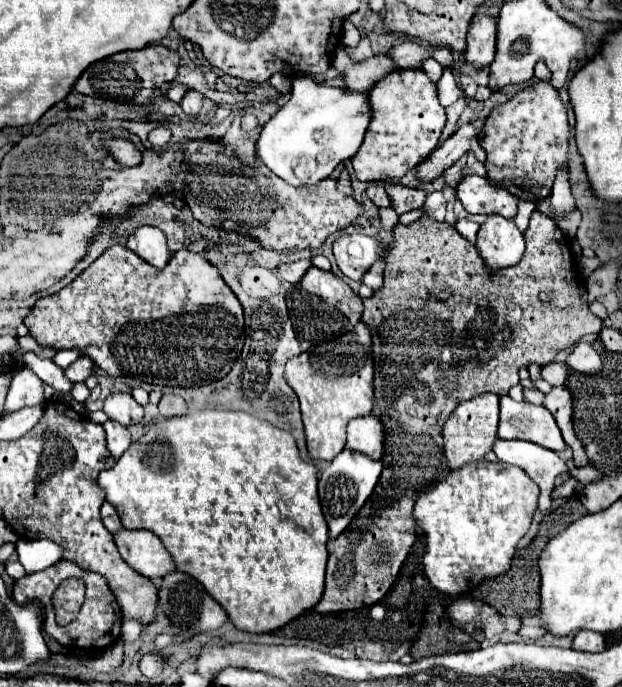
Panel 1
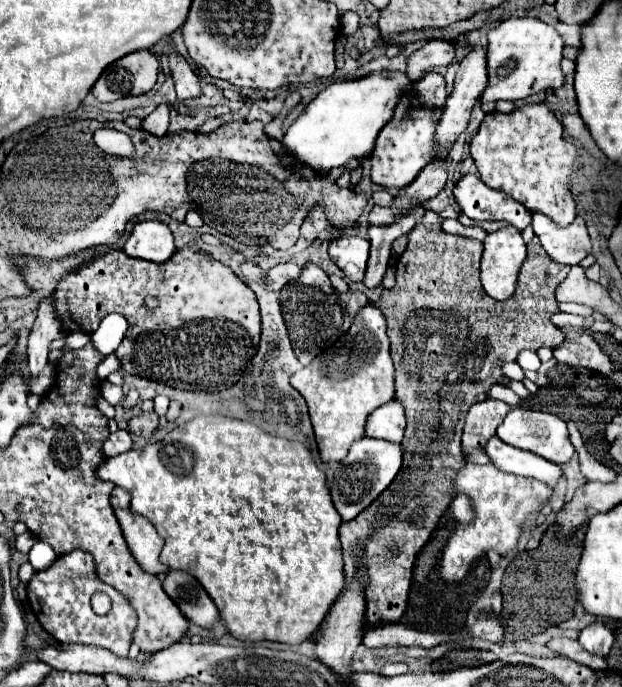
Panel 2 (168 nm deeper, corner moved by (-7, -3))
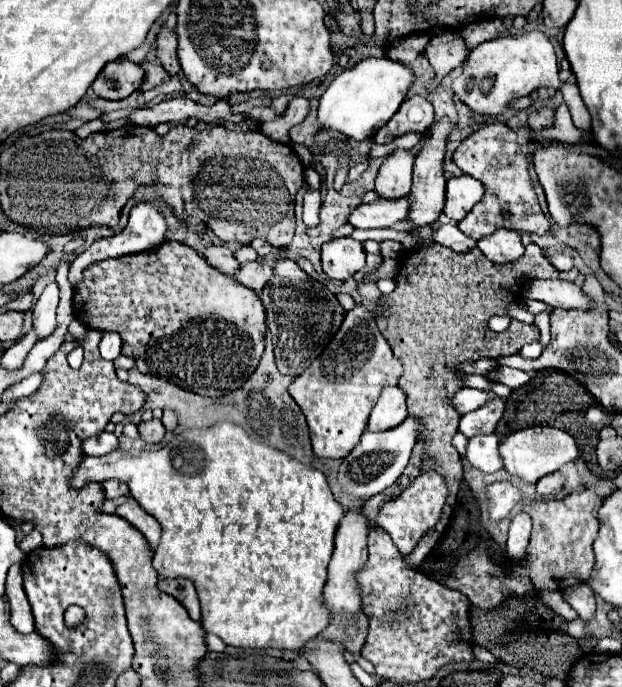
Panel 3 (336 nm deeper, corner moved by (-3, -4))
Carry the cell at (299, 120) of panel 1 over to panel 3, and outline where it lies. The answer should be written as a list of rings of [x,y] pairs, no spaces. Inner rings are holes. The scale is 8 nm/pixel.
[[[366,58],[354,68],[344,70],[332,80],[318,106],[318,126],[320,130],[336,130],[350,140],[372,138],[388,120],[398,112],[412,86],[414,74],[400,62],[390,58]]]

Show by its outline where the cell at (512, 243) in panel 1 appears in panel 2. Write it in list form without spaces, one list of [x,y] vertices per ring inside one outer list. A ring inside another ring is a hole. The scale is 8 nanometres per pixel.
[[[508,225],[484,239],[482,287],[494,299],[508,299],[516,289],[518,271],[526,259],[526,245],[516,227]]]

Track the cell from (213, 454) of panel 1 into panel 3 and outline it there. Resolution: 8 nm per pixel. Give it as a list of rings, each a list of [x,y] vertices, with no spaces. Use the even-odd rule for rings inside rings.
[[[216,422],[210,428],[190,428],[174,436],[166,446],[160,450],[114,450],[104,456],[84,456],[80,466],[76,468],[72,476],[72,486],[82,488],[90,482],[104,482],[104,480],[120,480],[126,482],[130,488],[130,496],[162,524],[162,540],[160,546],[154,552],[154,568],[164,578],[188,578],[194,582],[200,604],[202,604],[202,626],[206,632],[216,634],[224,640],[224,644],[240,646],[240,648],[284,648],[284,650],[300,650],[310,638],[318,636],[330,620],[328,610],[322,606],[322,588],[326,584],[326,568],[330,562],[330,556],[334,552],[334,536],[336,528],[344,516],[342,506],[334,500],[326,478],[320,470],[312,466],[300,464],[290,454],[284,454],[282,450],[276,450],[268,444],[262,444],[258,440],[252,440],[242,426],[236,426],[232,422]]]

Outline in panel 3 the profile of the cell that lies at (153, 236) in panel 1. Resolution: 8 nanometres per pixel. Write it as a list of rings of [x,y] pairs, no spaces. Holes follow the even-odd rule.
[[[138,204],[132,208],[130,212],[130,218],[128,218],[128,224],[126,228],[112,236],[112,238],[102,238],[102,240],[96,240],[90,248],[86,248],[80,256],[76,256],[76,260],[70,264],[70,282],[72,286],[82,278],[82,270],[92,264],[92,262],[98,262],[98,260],[104,260],[104,258],[120,258],[120,256],[126,256],[126,254],[140,254],[140,252],[150,252],[150,250],[156,250],[162,242],[166,240],[166,222],[162,218],[162,214],[152,206],[152,204]]]

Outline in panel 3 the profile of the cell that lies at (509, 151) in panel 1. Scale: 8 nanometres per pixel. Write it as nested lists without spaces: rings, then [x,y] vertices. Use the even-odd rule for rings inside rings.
[[[488,118],[486,122],[480,124],[480,128],[474,134],[470,134],[458,146],[458,150],[452,156],[454,164],[464,174],[478,178],[486,186],[484,200],[474,206],[474,210],[468,214],[468,220],[458,222],[458,228],[462,228],[464,234],[468,234],[476,240],[492,234],[498,228],[524,230],[528,234],[538,234],[538,236],[550,234],[552,224],[538,204],[538,196],[534,192],[528,164],[530,164],[530,156],[532,156],[532,144],[536,142],[536,138],[554,140],[554,134],[556,134],[556,126],[542,128],[542,130],[532,130],[530,126],[512,130],[504,122],[500,122],[496,118]],[[502,210],[508,210],[512,214],[512,218],[510,220],[500,218]]]

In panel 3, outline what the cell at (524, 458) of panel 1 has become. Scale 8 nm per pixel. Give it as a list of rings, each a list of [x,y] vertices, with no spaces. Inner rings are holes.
[[[496,434],[470,438],[466,448],[466,458],[474,468],[482,472],[498,472],[504,468],[504,458],[500,458]]]

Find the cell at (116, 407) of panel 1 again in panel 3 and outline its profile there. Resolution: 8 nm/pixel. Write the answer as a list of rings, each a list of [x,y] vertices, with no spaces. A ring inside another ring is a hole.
[[[156,418],[138,424],[138,434],[140,434],[140,438],[142,438],[144,442],[148,442],[148,444],[160,442],[160,440],[164,438],[164,432],[166,432],[166,428],[164,428],[162,422],[156,420]]]

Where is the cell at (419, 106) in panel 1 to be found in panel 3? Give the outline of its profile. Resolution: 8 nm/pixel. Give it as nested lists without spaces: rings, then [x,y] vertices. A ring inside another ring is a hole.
[[[406,148],[392,150],[376,176],[376,192],[382,198],[400,198],[410,194],[412,184],[412,166],[414,166],[414,154]]]

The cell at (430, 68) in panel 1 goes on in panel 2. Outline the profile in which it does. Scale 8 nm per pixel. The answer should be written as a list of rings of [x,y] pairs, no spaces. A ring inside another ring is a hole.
[[[426,73],[420,81],[414,83],[412,93],[418,97],[422,107],[438,109],[446,103],[446,81],[438,73]]]

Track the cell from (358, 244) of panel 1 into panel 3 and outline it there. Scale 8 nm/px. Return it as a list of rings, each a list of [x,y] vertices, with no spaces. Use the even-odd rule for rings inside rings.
[[[336,238],[322,244],[322,268],[332,280],[348,280],[366,264],[362,242],[354,238]]]

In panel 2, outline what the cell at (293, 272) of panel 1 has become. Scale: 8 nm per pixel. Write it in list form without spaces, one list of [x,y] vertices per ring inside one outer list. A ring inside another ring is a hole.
[[[294,263],[276,265],[266,271],[264,287],[266,287],[266,291],[280,291],[288,281],[294,281],[298,275],[300,275],[300,267]]]

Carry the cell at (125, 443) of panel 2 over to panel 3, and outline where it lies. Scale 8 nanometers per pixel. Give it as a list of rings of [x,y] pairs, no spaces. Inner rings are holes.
[[[102,432],[102,434],[94,436],[94,438],[84,440],[84,442],[82,442],[82,452],[84,452],[86,456],[104,456],[104,454],[116,450],[118,444],[120,444],[120,440],[118,440],[114,434]]]

